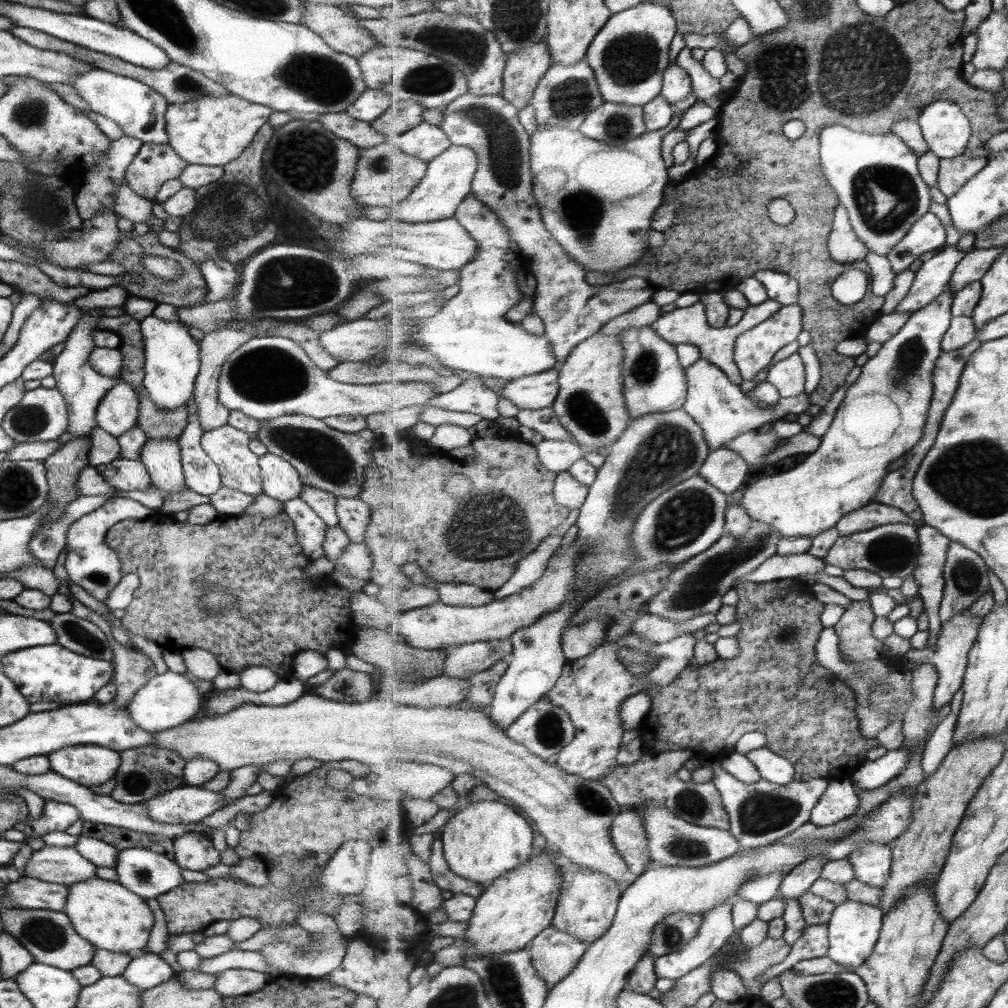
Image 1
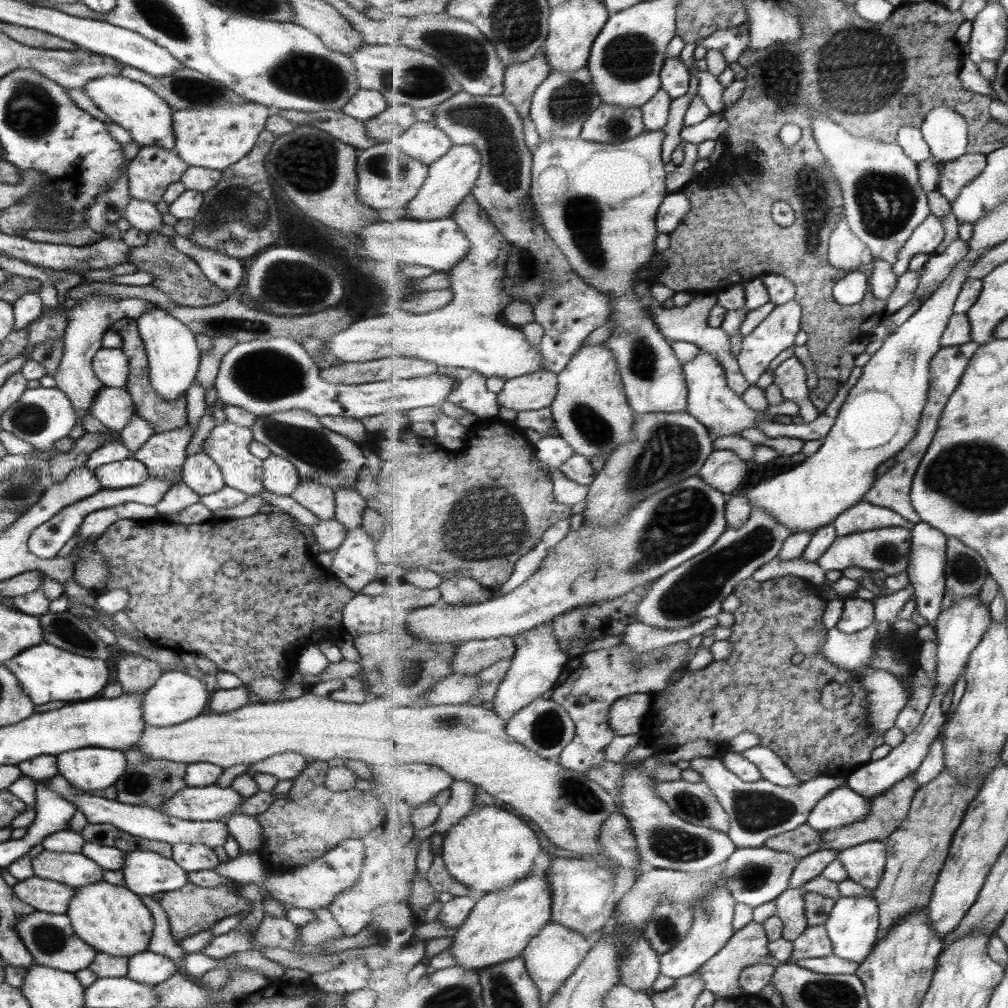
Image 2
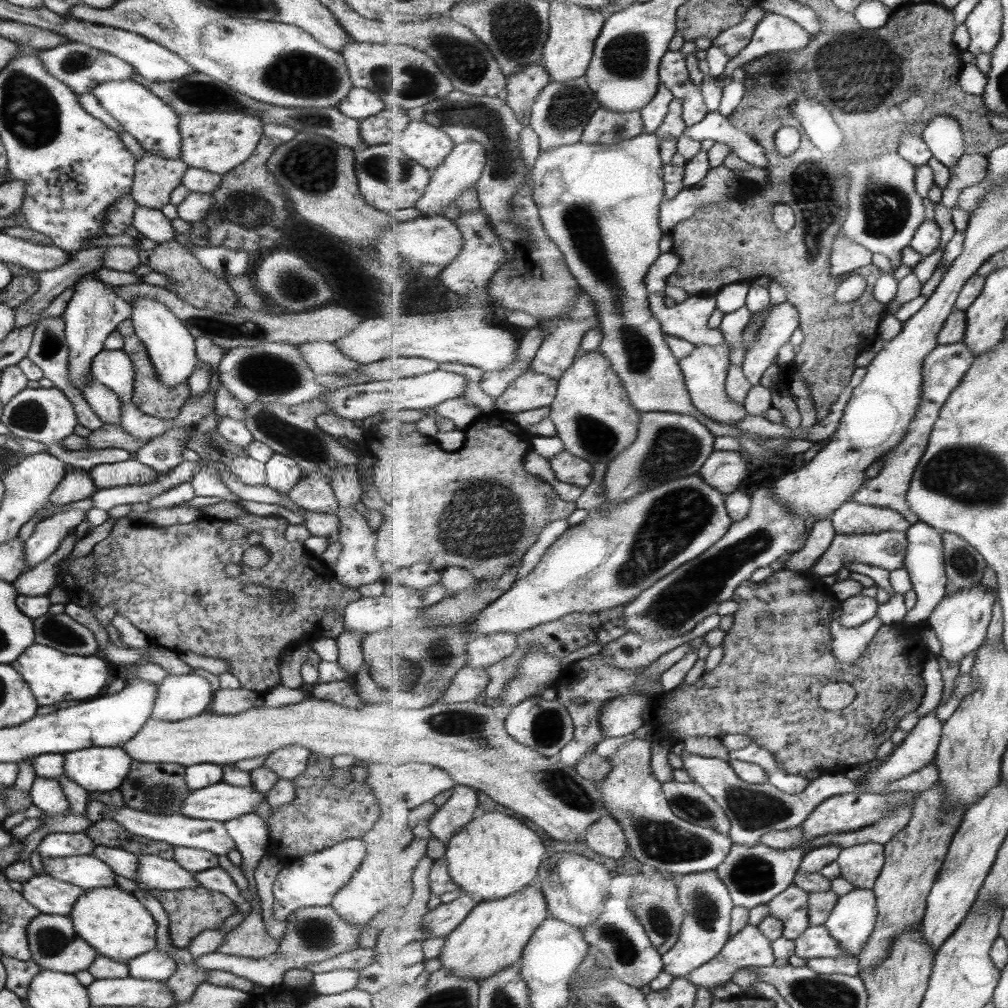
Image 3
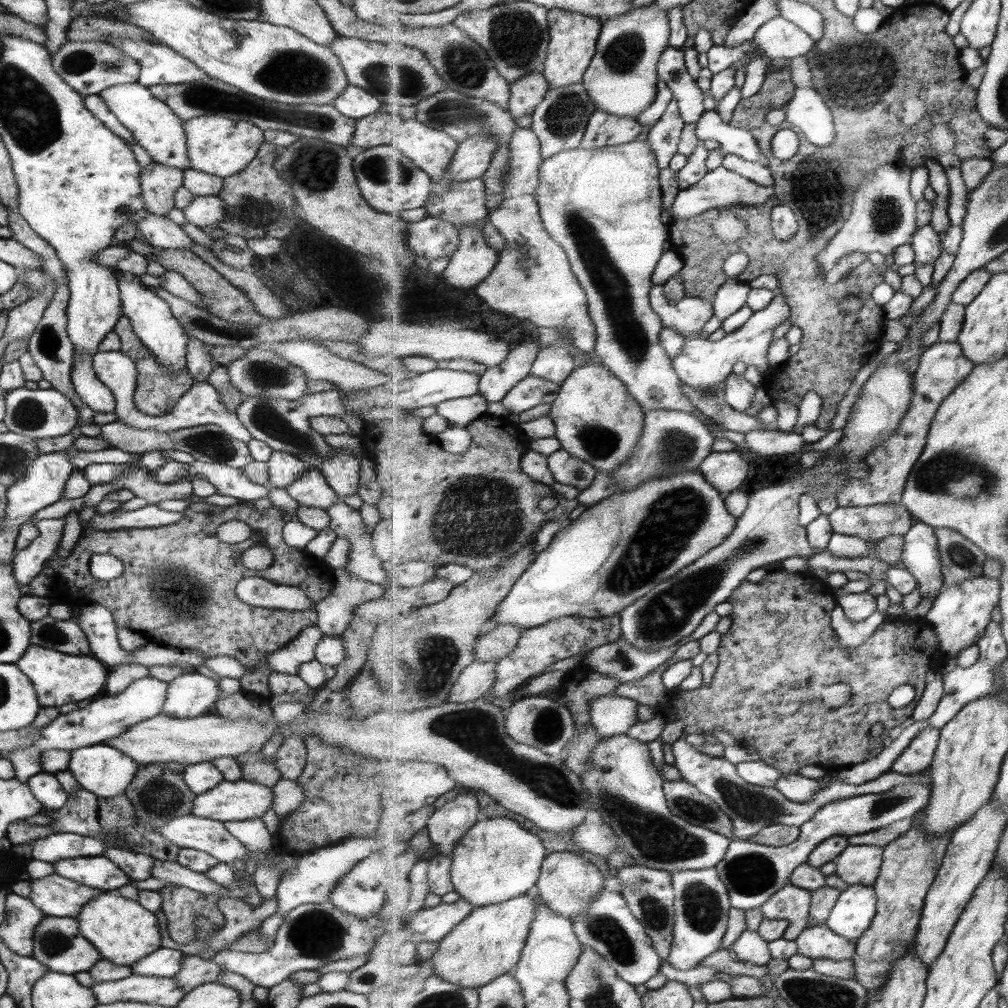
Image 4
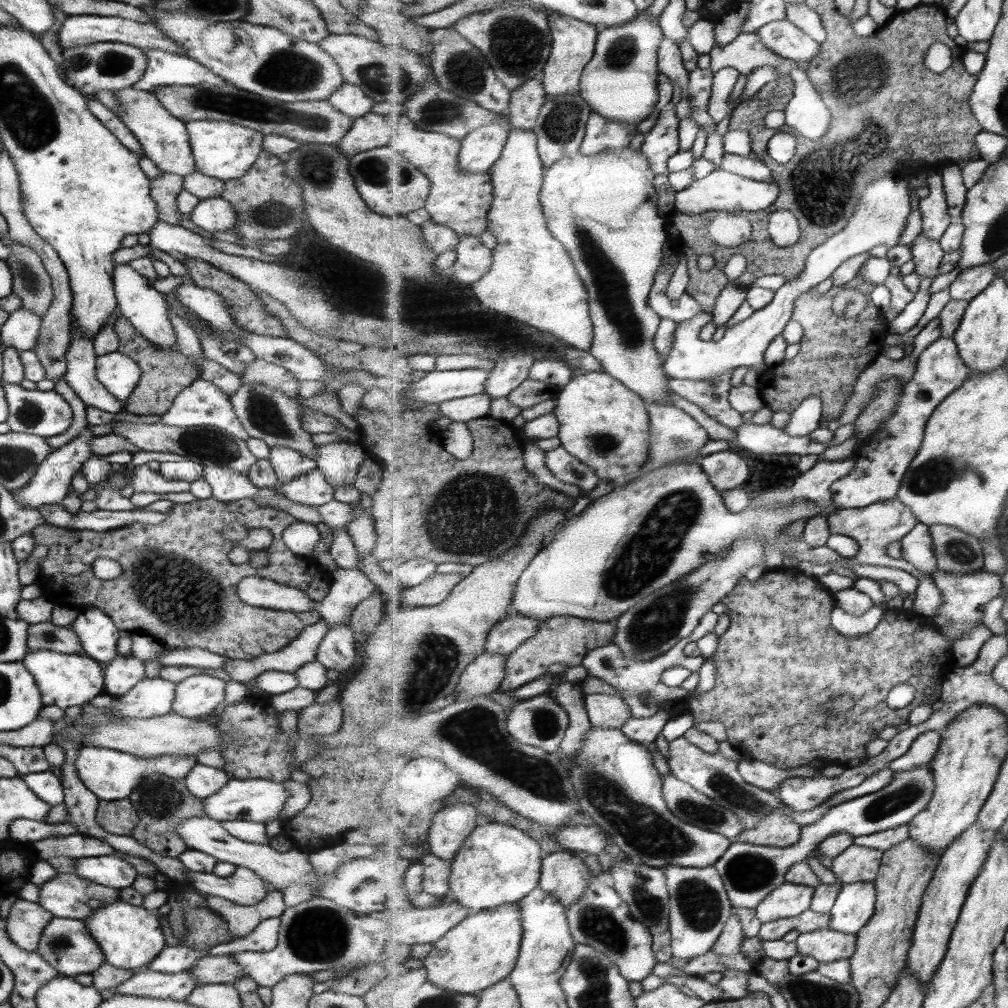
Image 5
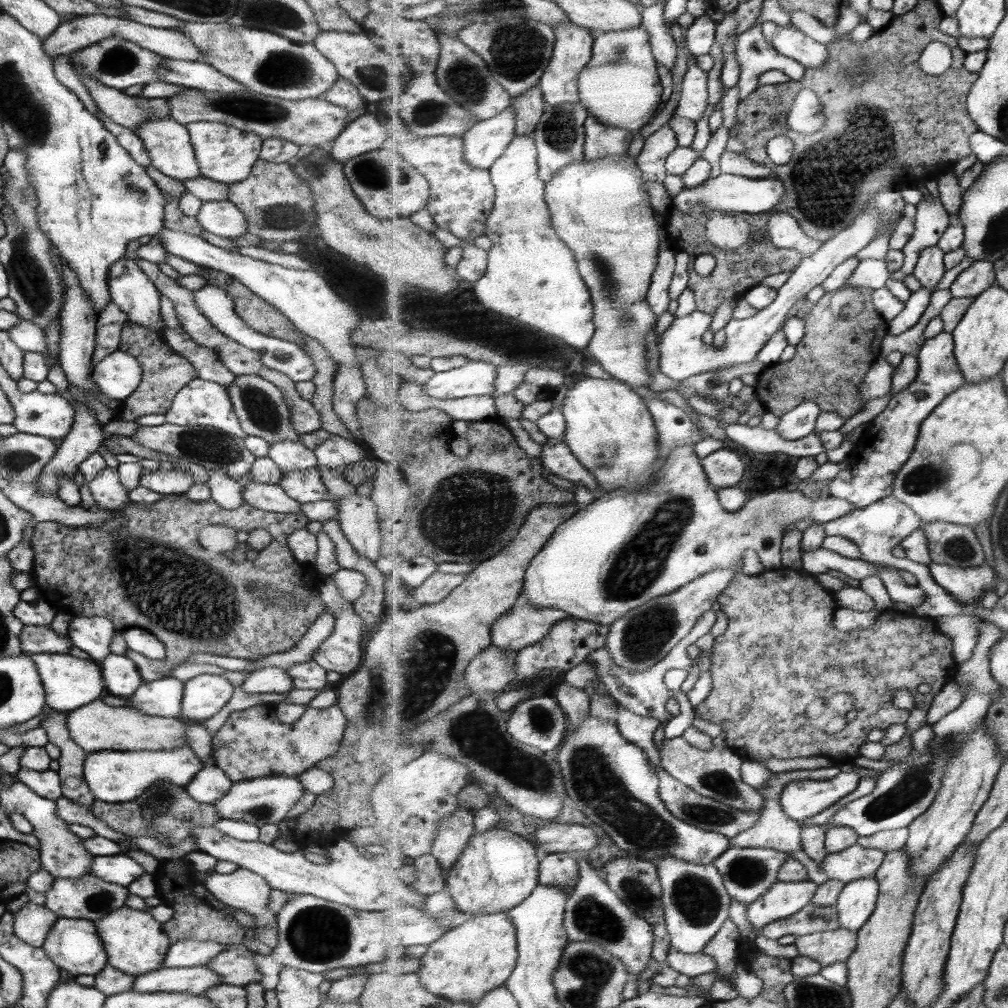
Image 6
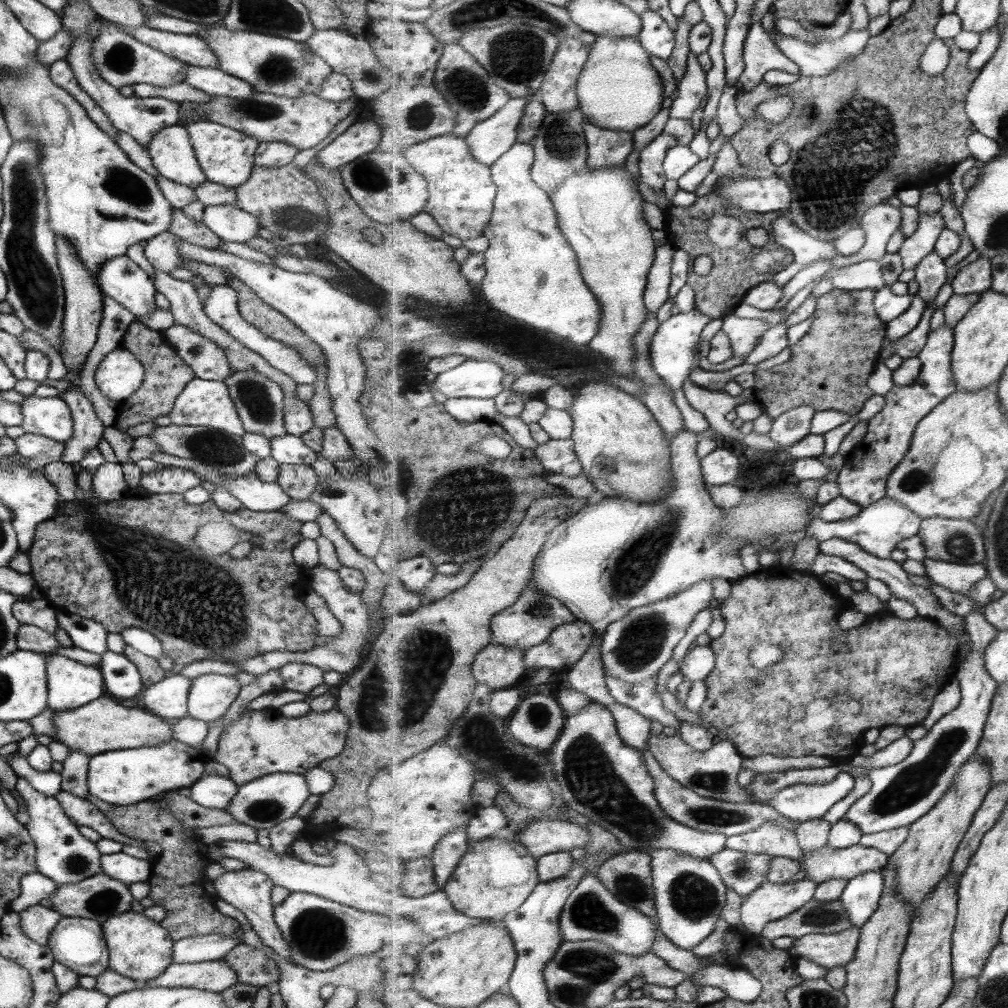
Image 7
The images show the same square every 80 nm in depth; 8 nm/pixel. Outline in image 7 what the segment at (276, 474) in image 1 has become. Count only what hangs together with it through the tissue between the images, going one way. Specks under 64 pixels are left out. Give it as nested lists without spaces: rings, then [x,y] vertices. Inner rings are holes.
[[[285,433],[270,440],[270,456],[278,464],[308,464],[316,458],[316,452],[309,449],[301,437]]]

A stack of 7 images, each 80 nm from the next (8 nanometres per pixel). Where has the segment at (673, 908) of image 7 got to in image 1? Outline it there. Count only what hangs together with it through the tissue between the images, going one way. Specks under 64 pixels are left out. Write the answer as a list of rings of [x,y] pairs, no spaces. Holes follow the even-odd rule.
[[[727,901],[726,903],[721,903],[719,907],[703,913],[702,915],[705,916],[705,919],[703,919],[701,932],[691,942],[687,943],[680,951],[656,958],[655,970],[658,972],[658,976],[670,978],[677,982],[683,976],[701,967],[702,964],[713,958],[717,951],[725,947],[727,941],[738,932],[734,925],[733,907],[734,902]]]

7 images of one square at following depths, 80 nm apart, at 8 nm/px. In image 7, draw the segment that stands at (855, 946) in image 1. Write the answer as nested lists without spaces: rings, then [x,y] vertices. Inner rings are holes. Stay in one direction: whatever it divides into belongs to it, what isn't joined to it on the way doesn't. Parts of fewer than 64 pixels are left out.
[[[881,871],[865,872],[848,881],[840,901],[855,927],[861,928],[878,910],[885,886]]]

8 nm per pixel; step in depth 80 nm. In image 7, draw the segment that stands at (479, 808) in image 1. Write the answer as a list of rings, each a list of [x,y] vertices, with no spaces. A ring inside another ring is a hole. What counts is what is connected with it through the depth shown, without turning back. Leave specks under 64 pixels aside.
[[[491,836],[470,847],[443,890],[448,894],[453,906],[463,914],[473,918],[503,920],[505,915],[523,906],[540,882],[538,859],[530,853],[529,848],[515,838],[506,840]]]

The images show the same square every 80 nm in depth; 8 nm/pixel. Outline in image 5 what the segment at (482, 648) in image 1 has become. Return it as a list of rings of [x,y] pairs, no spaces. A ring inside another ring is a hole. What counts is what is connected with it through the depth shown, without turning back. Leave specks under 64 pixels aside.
[[[510,613],[508,618],[500,621],[490,630],[486,652],[494,655],[507,655],[515,652],[525,640],[533,638],[544,622],[517,616]]]

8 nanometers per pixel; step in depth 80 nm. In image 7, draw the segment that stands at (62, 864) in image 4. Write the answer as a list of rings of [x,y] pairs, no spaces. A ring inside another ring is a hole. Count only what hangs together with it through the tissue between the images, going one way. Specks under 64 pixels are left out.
[[[119,851],[100,856],[100,872],[129,885],[135,882],[145,882],[151,874],[151,863]]]

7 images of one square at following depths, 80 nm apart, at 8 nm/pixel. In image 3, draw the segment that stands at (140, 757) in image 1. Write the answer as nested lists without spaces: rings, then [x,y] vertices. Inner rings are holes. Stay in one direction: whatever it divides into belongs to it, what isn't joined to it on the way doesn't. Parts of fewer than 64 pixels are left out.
[[[132,759],[127,776],[117,790],[123,797],[125,807],[147,814],[167,815],[179,813],[183,799],[190,793],[184,779],[183,766],[173,763],[147,764]]]

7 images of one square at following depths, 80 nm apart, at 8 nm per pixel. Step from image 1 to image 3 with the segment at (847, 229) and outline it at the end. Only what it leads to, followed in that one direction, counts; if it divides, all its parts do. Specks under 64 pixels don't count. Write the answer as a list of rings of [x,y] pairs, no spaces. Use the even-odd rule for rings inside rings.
[[[841,230],[834,240],[830,262],[833,275],[841,276],[845,272],[848,273],[851,270],[861,268],[861,266],[871,264],[873,262],[873,252],[862,244],[846,238]]]

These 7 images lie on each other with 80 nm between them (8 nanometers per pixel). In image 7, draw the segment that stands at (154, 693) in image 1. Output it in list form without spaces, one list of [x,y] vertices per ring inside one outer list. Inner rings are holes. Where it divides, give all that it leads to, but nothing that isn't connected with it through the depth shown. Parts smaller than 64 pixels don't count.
[[[233,675],[197,676],[189,686],[186,715],[206,723],[213,722],[226,713],[239,692],[240,686]]]

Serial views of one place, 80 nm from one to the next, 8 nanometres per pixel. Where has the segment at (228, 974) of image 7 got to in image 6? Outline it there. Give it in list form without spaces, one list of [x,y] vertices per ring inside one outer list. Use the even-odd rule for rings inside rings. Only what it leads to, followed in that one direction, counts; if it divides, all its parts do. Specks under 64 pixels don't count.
[[[207,965],[161,968],[134,977],[131,991],[180,992],[201,995],[220,983],[219,975]]]

